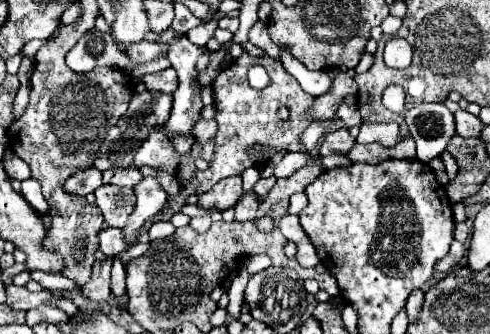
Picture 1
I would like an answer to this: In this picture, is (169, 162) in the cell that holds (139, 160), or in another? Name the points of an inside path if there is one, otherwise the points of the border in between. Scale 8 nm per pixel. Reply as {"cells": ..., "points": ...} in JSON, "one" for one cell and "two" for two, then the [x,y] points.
{"cells":"one","points":[[154,161]]}

